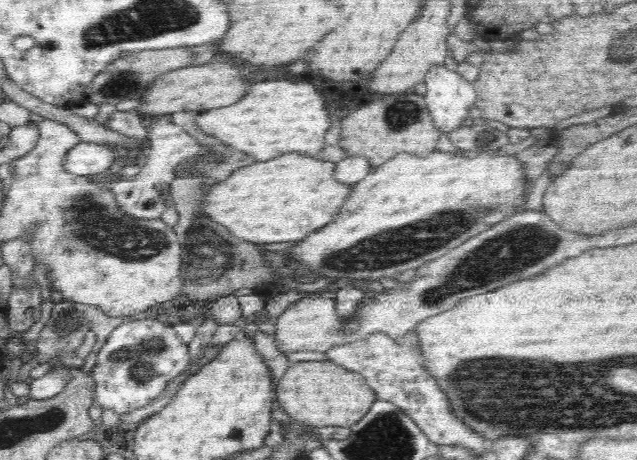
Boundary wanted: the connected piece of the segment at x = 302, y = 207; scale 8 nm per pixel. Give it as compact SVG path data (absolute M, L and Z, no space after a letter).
M296 152L279 155L268 161L254 162L248 167L234 171L228 179L212 185L210 191L203 197L199 209L202 215L207 215L212 221L223 225L234 237L240 237L257 245L296 241L328 225L338 213L340 205L344 203L350 187L332 179L334 169L336 165L331 161L322 161Z

